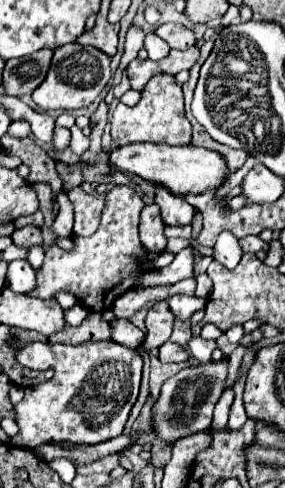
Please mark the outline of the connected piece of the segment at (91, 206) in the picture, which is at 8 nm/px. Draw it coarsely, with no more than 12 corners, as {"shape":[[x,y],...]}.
{"shape":[[81,186],[67,192],[75,206],[79,236],[99,226],[103,198],[87,194]]}

